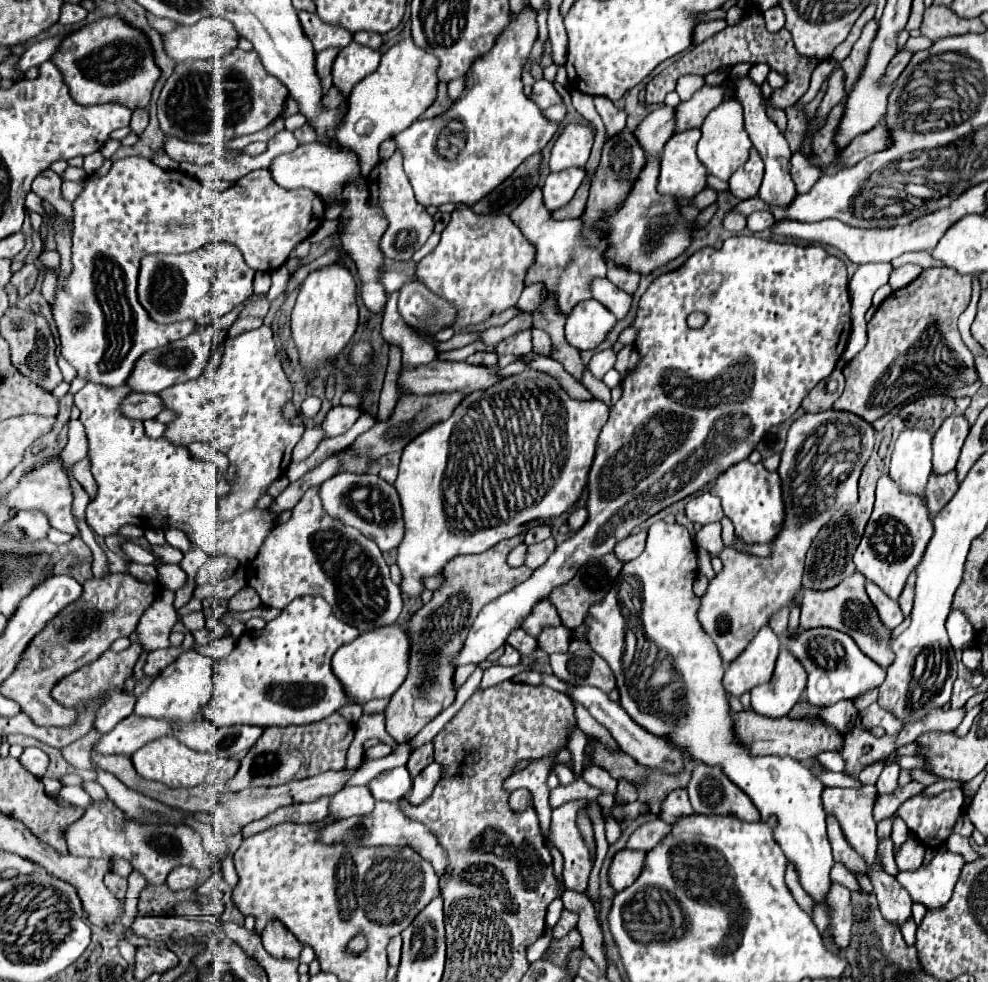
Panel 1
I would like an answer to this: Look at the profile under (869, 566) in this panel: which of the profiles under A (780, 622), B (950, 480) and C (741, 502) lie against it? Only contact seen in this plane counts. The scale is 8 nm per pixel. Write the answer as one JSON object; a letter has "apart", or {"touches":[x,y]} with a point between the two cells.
{"A":"apart","B":{"touches":[927,506]},"C":"apart"}

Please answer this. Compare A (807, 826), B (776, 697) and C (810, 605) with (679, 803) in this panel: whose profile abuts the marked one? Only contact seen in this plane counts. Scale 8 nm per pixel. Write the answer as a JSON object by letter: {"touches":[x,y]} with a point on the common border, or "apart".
{"A":"apart","B":"apart","C":"apart"}

